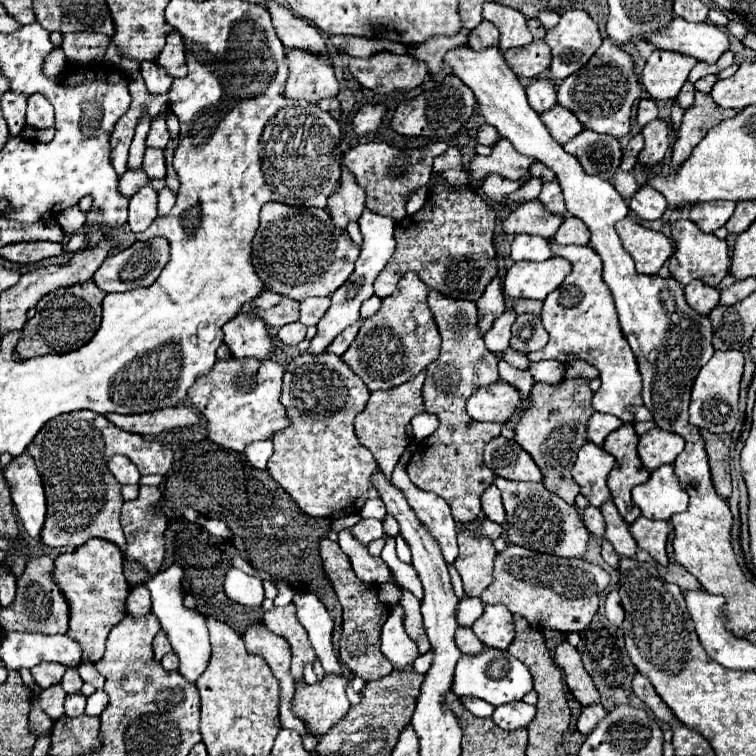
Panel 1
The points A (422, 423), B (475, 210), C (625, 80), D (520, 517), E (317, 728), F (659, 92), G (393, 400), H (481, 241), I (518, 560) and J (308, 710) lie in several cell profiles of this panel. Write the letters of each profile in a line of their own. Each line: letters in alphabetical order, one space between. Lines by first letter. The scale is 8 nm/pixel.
A
B H
C
D
E J
F
G
I

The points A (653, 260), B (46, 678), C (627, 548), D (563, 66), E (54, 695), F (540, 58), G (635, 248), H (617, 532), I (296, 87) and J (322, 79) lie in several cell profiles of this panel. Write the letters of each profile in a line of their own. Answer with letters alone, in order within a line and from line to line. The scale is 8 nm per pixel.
A G
B
C H
D
E
F
I J

